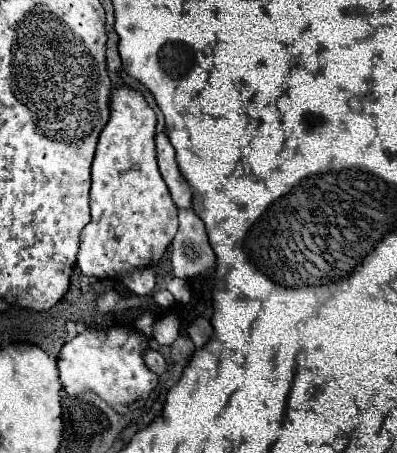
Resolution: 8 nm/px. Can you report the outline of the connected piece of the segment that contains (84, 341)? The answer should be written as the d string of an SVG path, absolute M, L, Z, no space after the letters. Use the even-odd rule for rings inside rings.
M120 324L108 328L86 328L60 350L58 370L62 386L72 398L82 398L86 392L94 392L118 414L124 414L122 410L126 406L146 400L158 386L158 376L144 362L148 350L150 340L136 328Z

